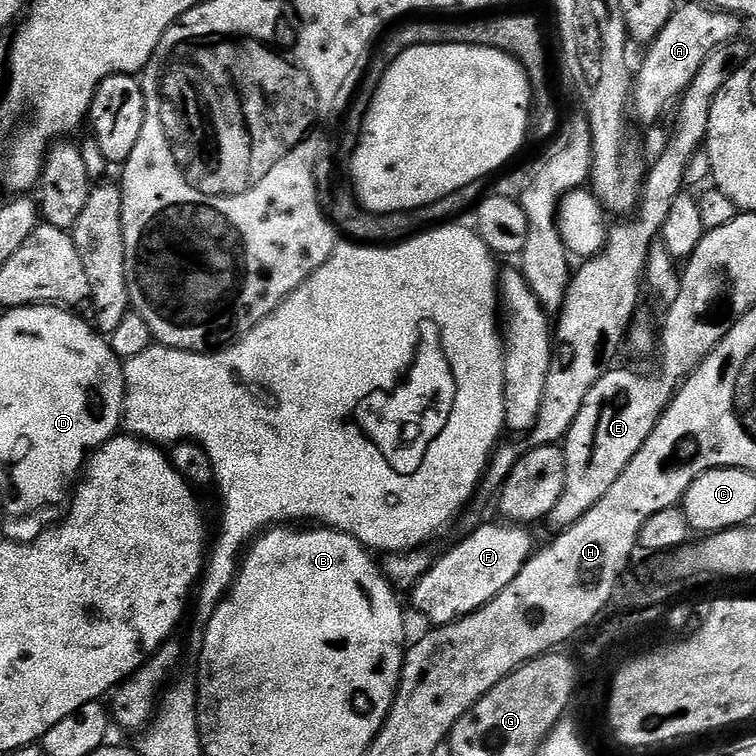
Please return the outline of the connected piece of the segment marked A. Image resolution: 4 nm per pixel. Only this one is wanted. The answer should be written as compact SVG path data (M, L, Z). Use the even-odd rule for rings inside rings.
M681 3L672 17L662 26L658 38L647 45L644 61L634 72L634 87L630 97L630 108L644 124L656 124L668 107L675 105L684 91L694 82L702 62L711 52L723 44L731 44L741 35L741 17L735 12L724 12L720 8L709 8L707 3Z

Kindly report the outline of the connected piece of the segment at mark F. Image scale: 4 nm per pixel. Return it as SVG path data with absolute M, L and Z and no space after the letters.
M485 522L473 528L461 544L456 544L444 557L437 559L429 572L411 589L412 604L424 612L429 625L453 624L472 612L477 612L490 602L522 570L525 562L534 554L532 536L527 527L515 522Z

